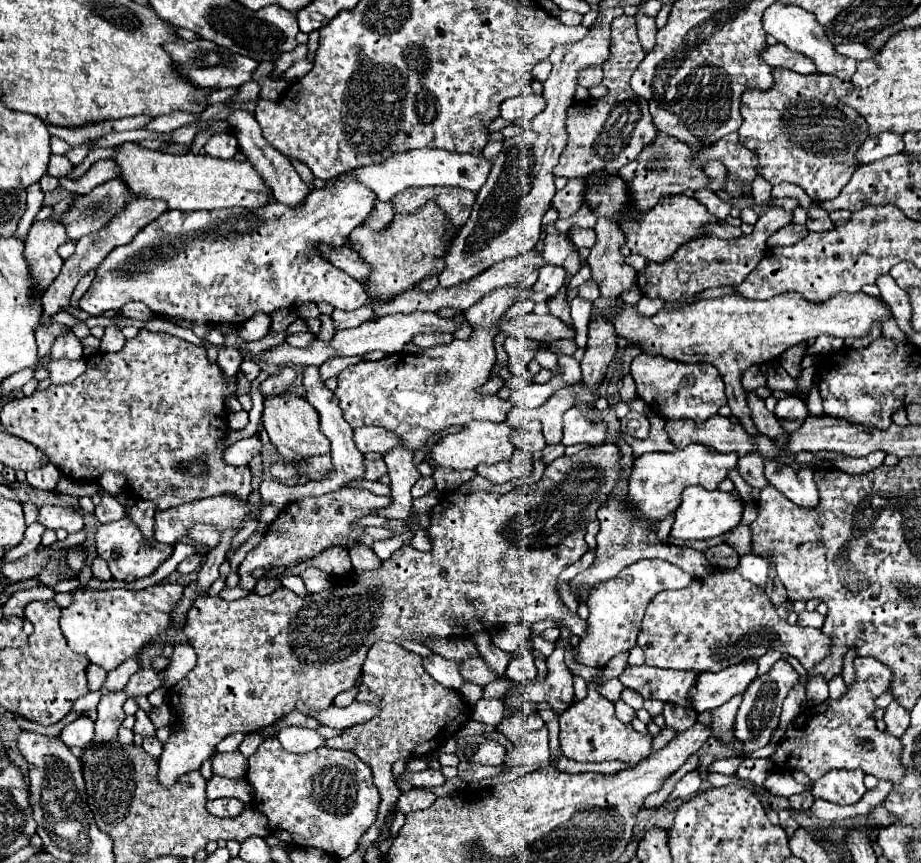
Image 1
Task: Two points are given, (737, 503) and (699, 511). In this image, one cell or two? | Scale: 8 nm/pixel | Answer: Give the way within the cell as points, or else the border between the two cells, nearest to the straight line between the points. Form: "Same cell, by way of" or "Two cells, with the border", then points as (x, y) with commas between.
Same cell, by way of (712, 509)

